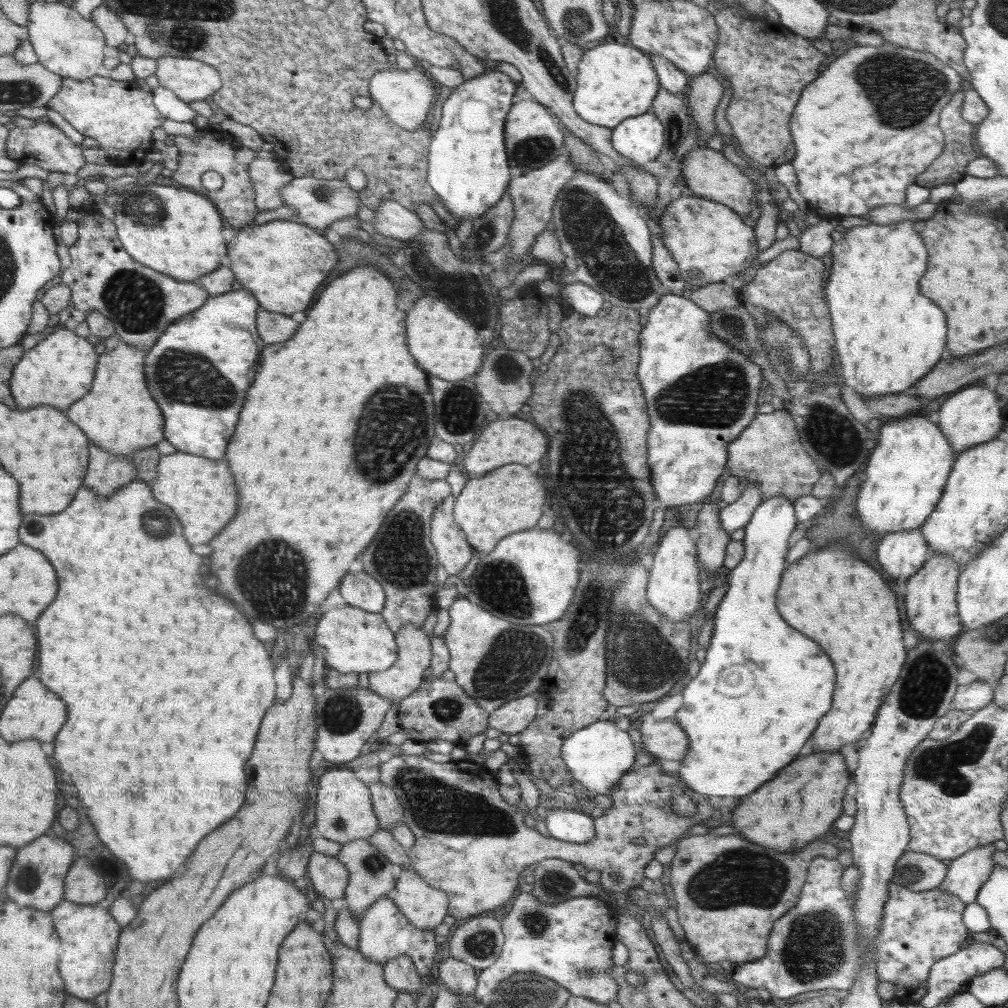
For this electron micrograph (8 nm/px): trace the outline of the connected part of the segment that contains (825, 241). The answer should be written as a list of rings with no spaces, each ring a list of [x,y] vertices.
[[[837,217],[819,218],[812,223],[812,226],[802,232],[799,238],[800,251],[820,258],[827,252],[831,252],[833,247],[832,233],[836,226],[840,224]]]

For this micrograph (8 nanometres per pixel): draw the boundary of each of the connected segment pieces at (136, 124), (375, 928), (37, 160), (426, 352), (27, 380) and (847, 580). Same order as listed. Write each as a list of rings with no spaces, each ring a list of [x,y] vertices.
[[[99,75],[84,80],[63,78],[60,91],[46,107],[58,112],[84,137],[96,140],[112,163],[120,166],[128,166],[137,158],[145,160],[153,146],[152,130],[166,121],[164,114],[152,104],[152,94],[140,90],[136,80],[119,81]]]
[[[387,895],[379,898],[360,919],[358,949],[368,960],[382,965],[399,956],[410,956],[419,975],[428,981],[438,944],[434,942],[434,930],[416,928],[416,925],[413,925],[403,912],[399,911],[395,901]]]
[[[49,121],[35,124],[34,127],[28,129],[10,127],[5,145],[6,158],[18,162],[19,165],[40,164],[40,167],[46,171],[57,171],[61,174],[77,174],[83,166],[86,166],[80,145],[71,141],[64,132]]]
[[[424,296],[412,310],[408,310],[408,344],[416,352],[416,360],[438,378],[460,382],[474,376],[480,369],[484,348],[478,342],[475,325],[462,318],[444,301]]]
[[[58,329],[46,337],[40,338],[38,344],[28,350],[28,356],[20,361],[16,376],[12,376],[10,386],[16,392],[16,404],[20,410],[50,405],[66,412],[72,403],[78,402],[91,390],[94,372],[97,372],[94,346],[76,336],[74,331]]]
[[[826,546],[818,552],[806,553],[782,573],[776,592],[776,608],[784,620],[804,636],[816,640],[822,650],[830,656],[836,668],[836,688],[832,710],[820,720],[814,730],[814,753],[841,750],[846,744],[860,744],[861,735],[873,725],[884,696],[898,680],[907,657],[904,648],[903,631],[898,618],[898,602],[894,592],[880,572],[864,564],[860,558],[850,556],[850,550],[840,546]]]

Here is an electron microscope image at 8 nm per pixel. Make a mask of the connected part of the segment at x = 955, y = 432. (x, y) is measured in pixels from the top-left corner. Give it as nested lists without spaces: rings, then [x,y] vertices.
[[[972,384],[963,390],[955,391],[936,413],[938,424],[956,455],[971,446],[988,442],[997,437],[1003,423],[1004,402],[995,390],[990,390],[985,384]]]

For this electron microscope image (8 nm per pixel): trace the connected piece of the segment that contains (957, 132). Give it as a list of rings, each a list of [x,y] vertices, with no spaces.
[[[964,91],[954,94],[948,104],[942,108],[939,115],[939,128],[944,135],[944,151],[942,151],[940,157],[934,160],[932,165],[928,166],[928,169],[916,177],[915,183],[918,186],[931,189],[934,186],[940,186],[940,184],[955,184],[966,175],[965,169],[968,167],[968,163],[980,157],[980,151],[978,146],[976,146],[975,135],[973,134],[974,125],[966,122],[960,116],[963,103]]]

